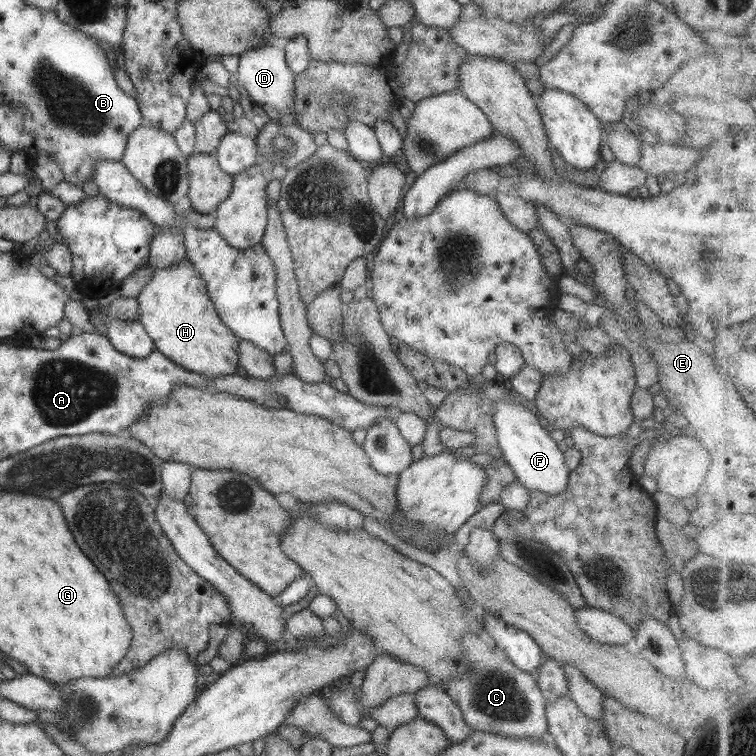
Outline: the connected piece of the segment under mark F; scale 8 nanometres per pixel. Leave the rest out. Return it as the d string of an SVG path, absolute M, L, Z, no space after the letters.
M516 400L493 401L493 426L497 432L497 446L503 454L507 466L515 480L528 492L537 490L547 496L554 496L565 489L569 470L565 466L564 453L557 449L557 445L549 433L521 403Z

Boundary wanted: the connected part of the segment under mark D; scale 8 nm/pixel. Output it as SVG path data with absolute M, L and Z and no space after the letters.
M268 44L244 50L239 56L239 64L233 79L243 86L249 98L257 104L267 104L280 113L291 110L293 95L295 95L293 94L295 79L292 71L286 66L284 49Z

